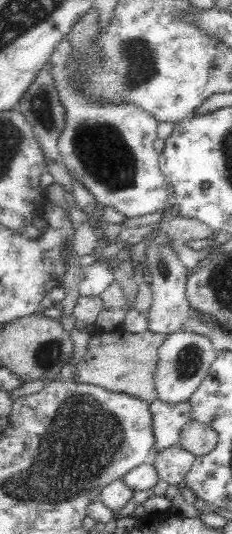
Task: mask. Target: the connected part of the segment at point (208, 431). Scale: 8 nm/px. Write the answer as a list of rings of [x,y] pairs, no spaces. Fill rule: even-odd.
[[[191,420],[180,430],[178,445],[198,458],[215,448],[216,432],[208,424]]]

